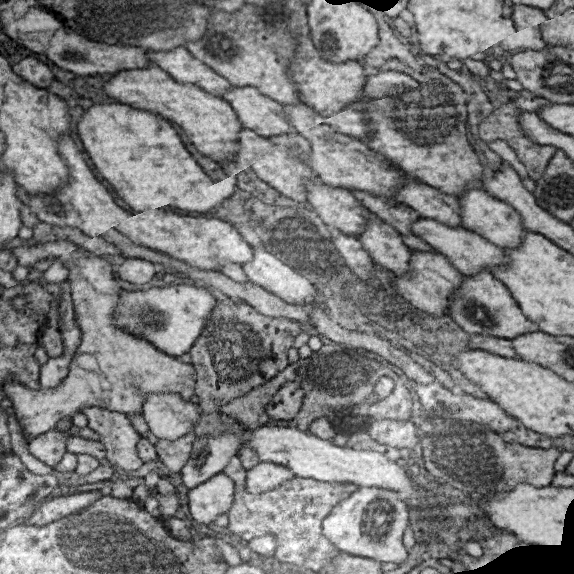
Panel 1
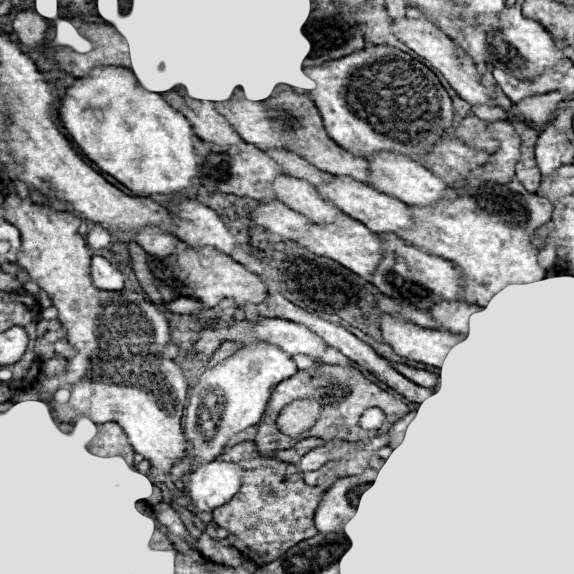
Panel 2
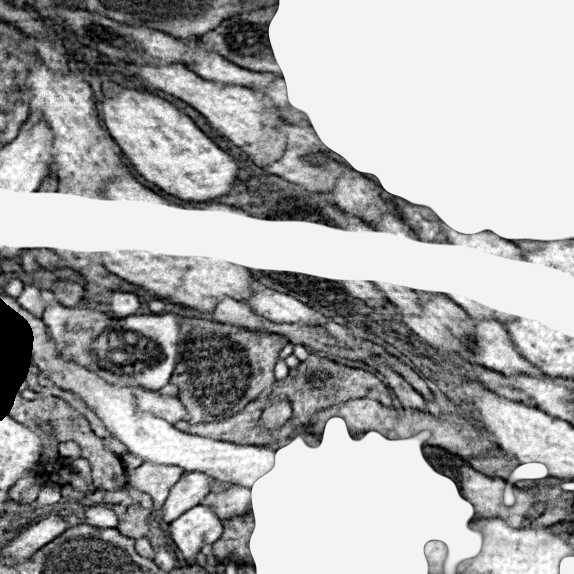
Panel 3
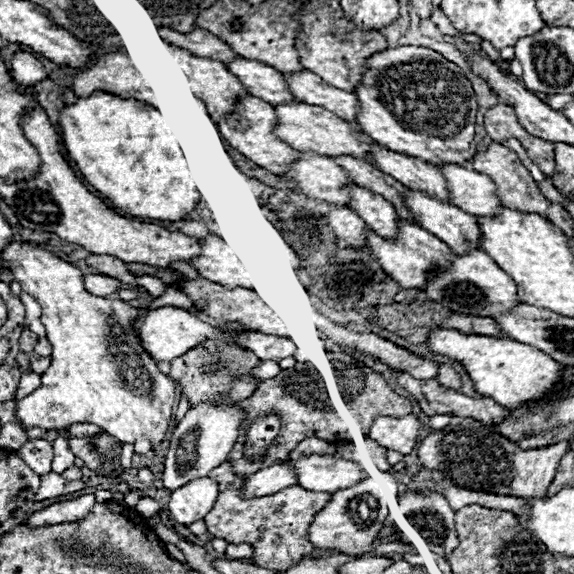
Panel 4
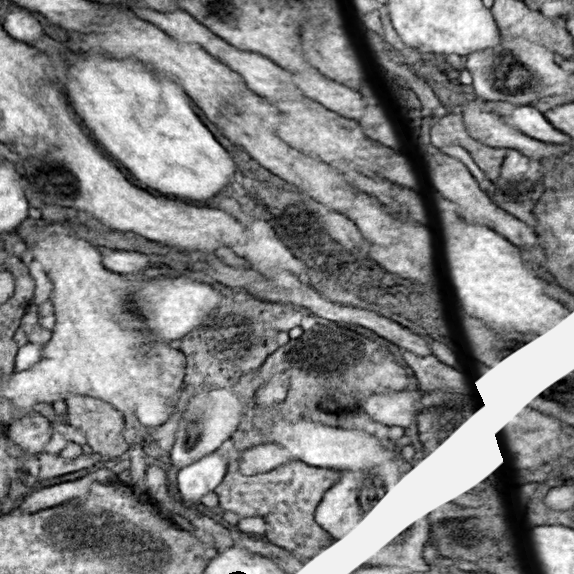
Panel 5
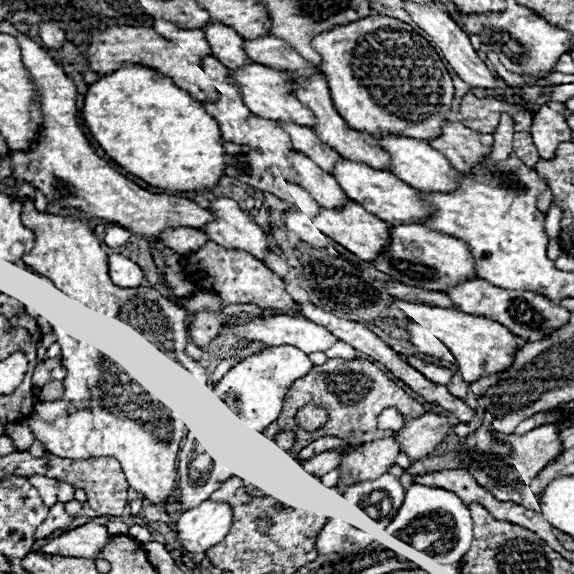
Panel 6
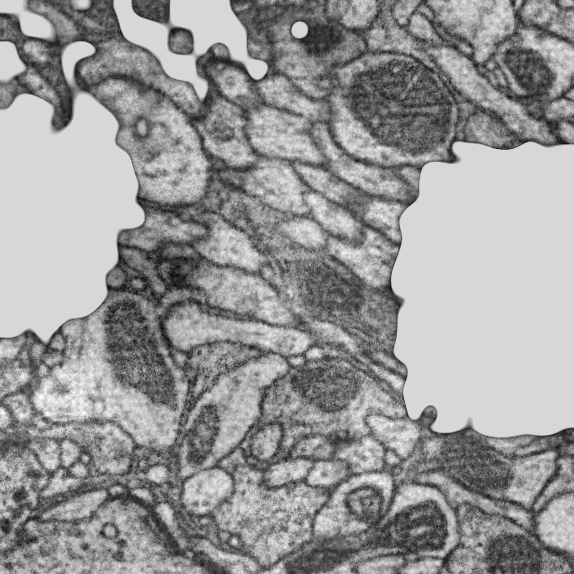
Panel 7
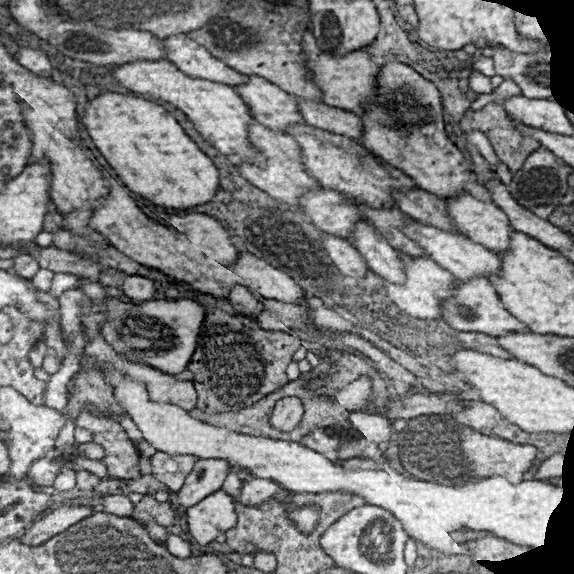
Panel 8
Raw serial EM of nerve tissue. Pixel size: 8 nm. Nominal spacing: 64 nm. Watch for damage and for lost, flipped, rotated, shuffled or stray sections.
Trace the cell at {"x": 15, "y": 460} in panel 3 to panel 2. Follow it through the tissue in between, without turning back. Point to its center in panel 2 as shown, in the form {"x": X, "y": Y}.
{"x": 118, "y": 373}

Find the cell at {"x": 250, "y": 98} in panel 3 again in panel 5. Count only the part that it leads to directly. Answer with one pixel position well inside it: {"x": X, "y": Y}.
{"x": 208, "y": 81}

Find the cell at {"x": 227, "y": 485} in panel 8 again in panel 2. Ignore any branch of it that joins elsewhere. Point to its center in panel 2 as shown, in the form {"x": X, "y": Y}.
{"x": 275, "y": 510}

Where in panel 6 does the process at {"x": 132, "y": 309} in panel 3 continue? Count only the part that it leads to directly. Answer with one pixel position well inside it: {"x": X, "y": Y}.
{"x": 124, "y": 273}

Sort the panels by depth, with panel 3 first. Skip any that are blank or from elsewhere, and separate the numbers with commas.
3, 8, 1, 5, 4, 7, 6, 2

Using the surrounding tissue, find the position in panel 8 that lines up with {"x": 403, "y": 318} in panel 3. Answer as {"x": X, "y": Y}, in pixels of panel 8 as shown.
{"x": 395, "y": 298}

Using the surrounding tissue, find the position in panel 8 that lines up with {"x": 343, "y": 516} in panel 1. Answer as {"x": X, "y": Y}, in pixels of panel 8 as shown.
{"x": 342, "y": 531}

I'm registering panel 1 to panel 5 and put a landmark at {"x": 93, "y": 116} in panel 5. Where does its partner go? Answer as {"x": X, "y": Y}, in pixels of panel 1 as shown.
{"x": 92, "y": 149}

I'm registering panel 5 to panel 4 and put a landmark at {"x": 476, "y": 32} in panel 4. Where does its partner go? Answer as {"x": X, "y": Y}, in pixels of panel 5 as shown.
{"x": 426, "y": 44}

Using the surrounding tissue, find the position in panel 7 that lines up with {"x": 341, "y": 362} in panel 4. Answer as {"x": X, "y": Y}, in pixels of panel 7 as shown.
{"x": 337, "y": 364}

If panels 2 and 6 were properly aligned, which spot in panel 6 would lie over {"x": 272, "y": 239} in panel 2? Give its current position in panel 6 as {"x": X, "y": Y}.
{"x": 289, "y": 237}

